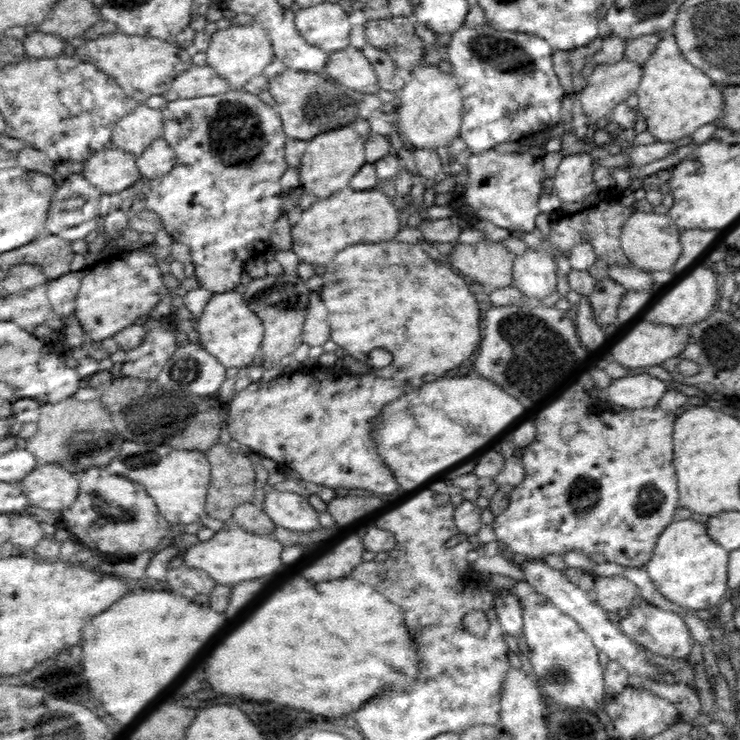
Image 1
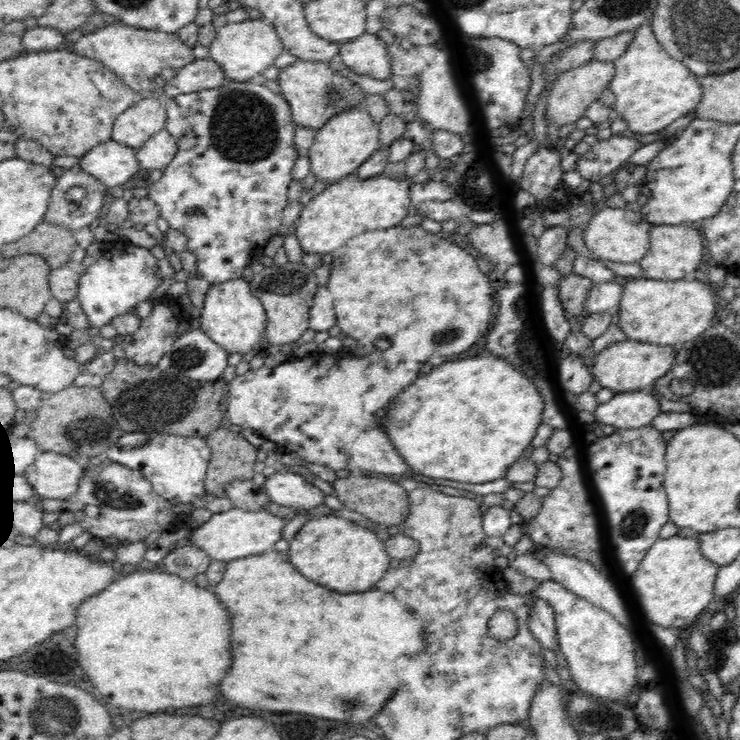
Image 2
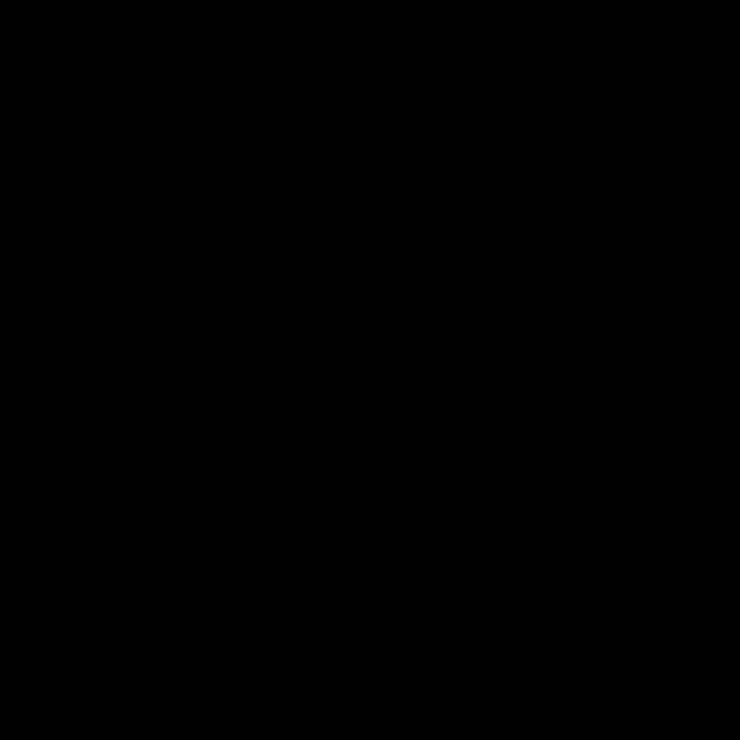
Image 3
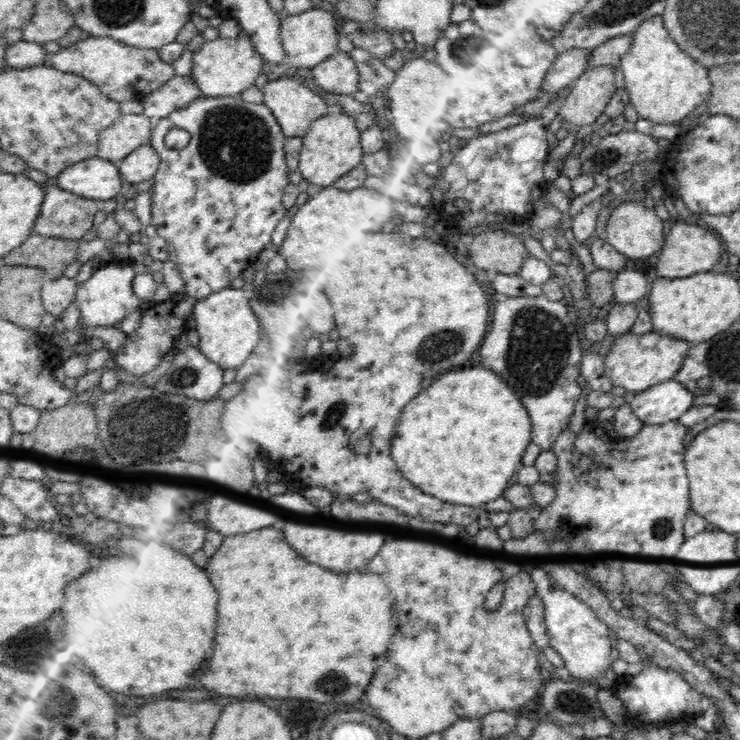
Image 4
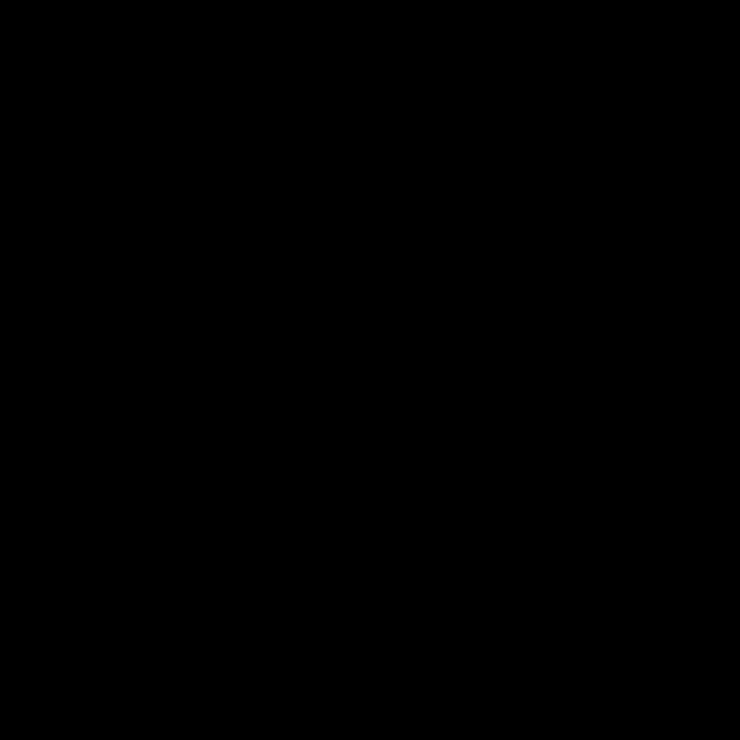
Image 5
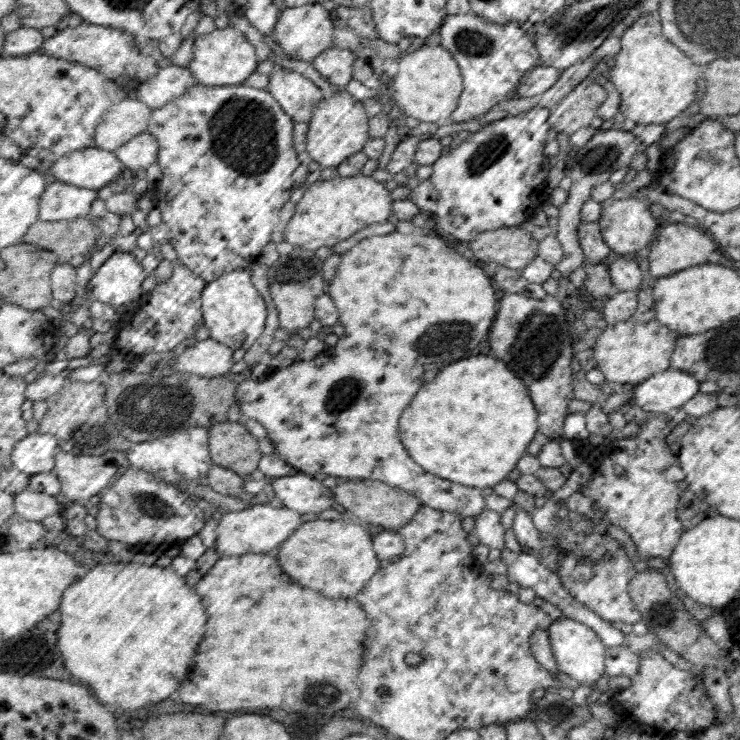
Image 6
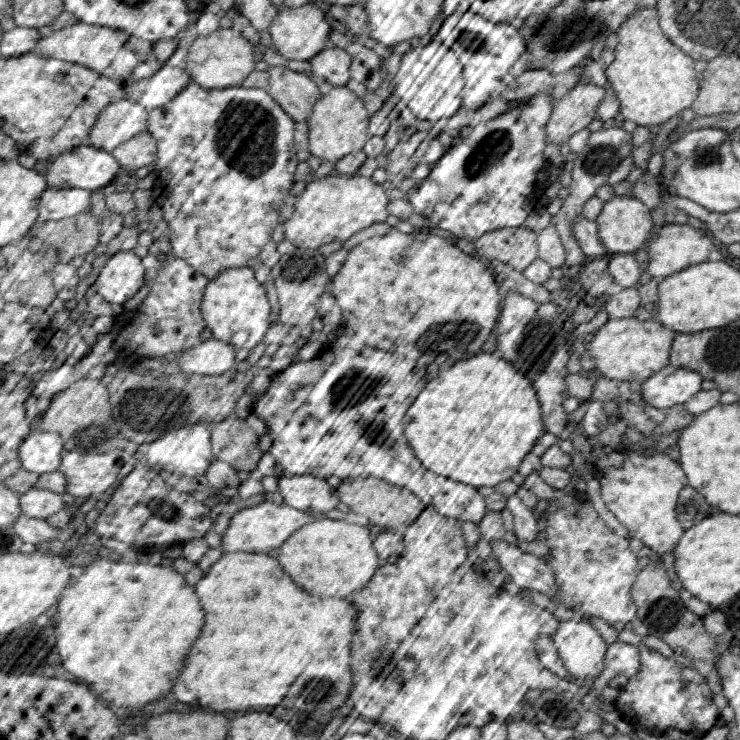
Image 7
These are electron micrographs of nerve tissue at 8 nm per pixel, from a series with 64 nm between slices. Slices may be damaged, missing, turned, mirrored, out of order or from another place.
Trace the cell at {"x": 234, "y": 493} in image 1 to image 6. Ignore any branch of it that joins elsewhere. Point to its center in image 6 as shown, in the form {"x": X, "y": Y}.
{"x": 233, "y": 447}

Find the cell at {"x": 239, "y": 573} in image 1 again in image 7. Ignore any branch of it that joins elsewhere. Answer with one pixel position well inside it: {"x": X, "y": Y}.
{"x": 265, "y": 527}

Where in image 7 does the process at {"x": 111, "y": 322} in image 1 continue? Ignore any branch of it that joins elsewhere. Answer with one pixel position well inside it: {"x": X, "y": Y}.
{"x": 124, "y": 276}

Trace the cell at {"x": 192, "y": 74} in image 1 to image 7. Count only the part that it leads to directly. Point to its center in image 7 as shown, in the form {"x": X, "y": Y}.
{"x": 160, "y": 91}

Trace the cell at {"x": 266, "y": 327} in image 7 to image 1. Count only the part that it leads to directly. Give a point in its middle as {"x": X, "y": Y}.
{"x": 229, "y": 327}

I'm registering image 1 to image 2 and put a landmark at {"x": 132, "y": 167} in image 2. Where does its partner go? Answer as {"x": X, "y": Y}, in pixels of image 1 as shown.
{"x": 129, "y": 175}

